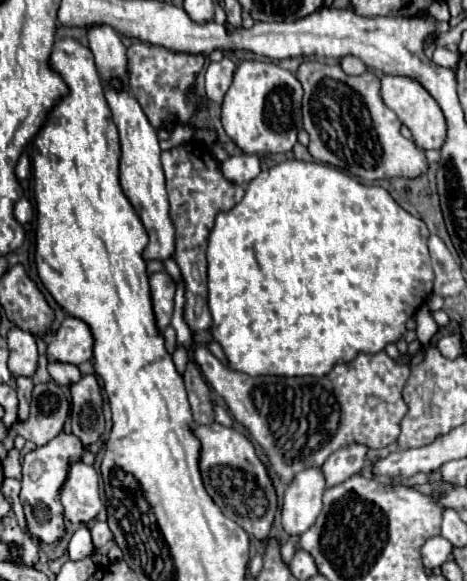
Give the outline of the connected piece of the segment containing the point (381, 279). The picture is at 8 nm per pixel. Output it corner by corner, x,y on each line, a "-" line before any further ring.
287,159
263,169
247,187
243,199
227,213
217,215
215,227
209,235
207,261
209,261
209,309
213,315
213,337
221,343
231,369
243,371
247,375
327,375
337,363
347,363
357,357
357,353
379,353
389,343
397,343
405,335
405,323
417,313
417,309
427,301
433,289
433,269
427,251
429,229
419,219
399,207
387,189
379,185
363,185
355,177
325,165
299,159

